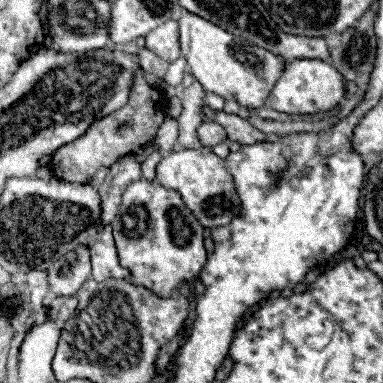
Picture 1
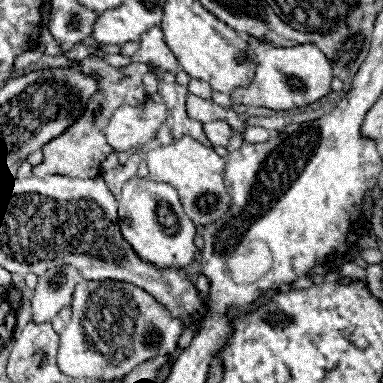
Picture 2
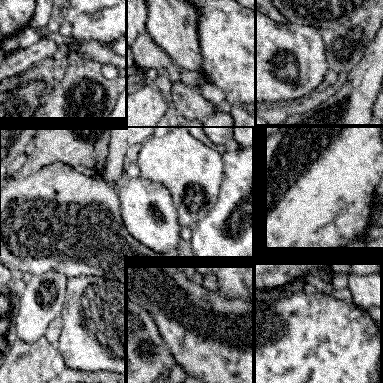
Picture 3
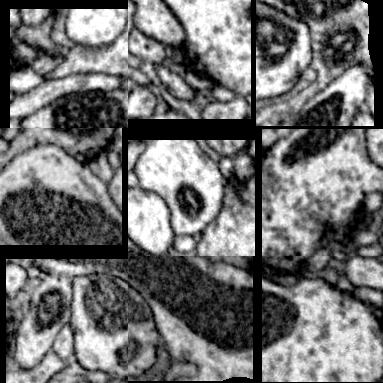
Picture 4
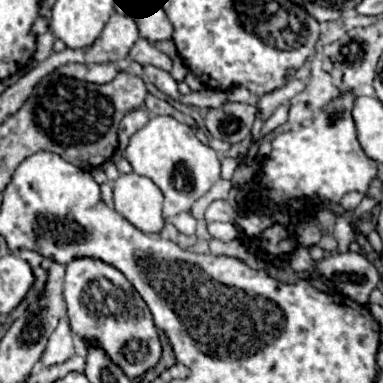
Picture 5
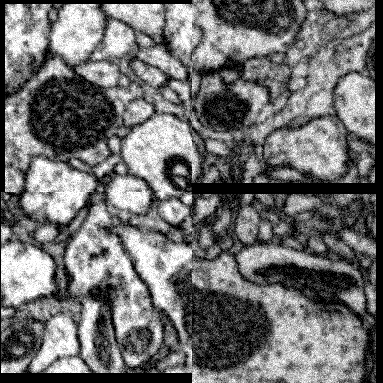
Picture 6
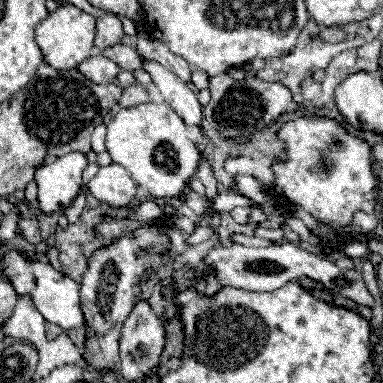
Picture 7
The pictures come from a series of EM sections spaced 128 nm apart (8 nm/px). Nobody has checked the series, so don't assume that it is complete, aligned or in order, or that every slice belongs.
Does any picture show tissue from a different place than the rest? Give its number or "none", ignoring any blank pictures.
none

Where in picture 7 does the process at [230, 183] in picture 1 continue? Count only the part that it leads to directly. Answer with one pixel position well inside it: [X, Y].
[151, 141]

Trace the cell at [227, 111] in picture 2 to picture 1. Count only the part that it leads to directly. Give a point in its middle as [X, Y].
[240, 131]

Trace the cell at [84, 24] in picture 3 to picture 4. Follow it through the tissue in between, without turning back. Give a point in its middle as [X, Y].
[121, 59]

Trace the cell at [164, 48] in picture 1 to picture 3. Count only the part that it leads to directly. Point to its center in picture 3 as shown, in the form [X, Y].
[149, 55]

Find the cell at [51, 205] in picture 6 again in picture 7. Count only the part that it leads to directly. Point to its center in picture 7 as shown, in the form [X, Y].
[59, 184]

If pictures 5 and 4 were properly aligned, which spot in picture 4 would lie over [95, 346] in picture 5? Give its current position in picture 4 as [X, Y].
[101, 349]

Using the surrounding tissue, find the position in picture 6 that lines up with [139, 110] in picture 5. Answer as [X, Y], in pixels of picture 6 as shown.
[144, 114]

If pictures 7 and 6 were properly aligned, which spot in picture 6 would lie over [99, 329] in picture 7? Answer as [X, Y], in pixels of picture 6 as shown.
[99, 319]

